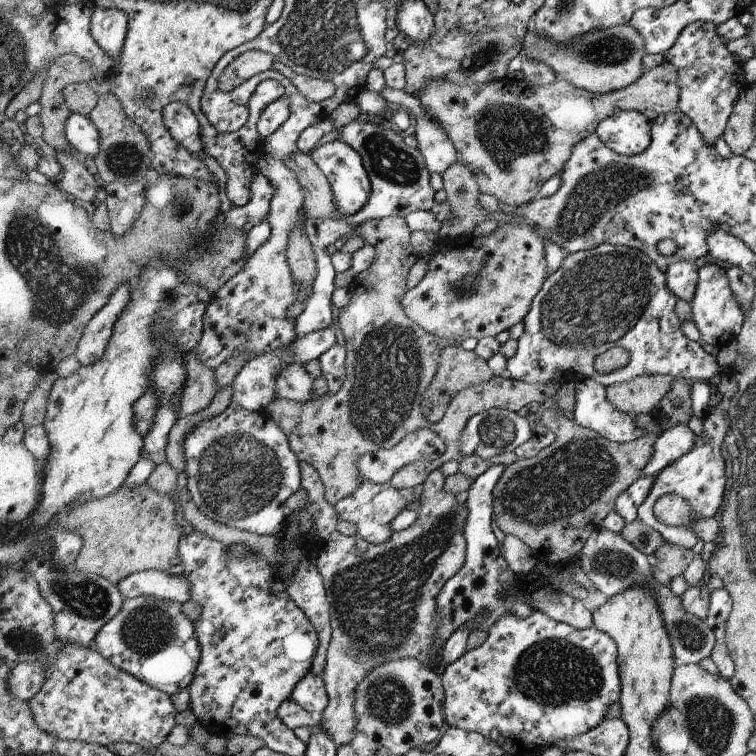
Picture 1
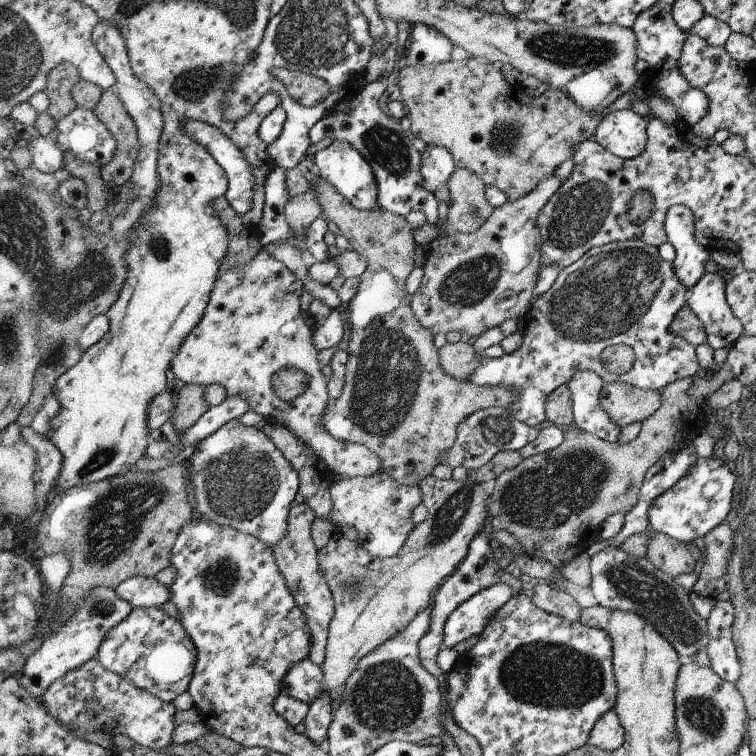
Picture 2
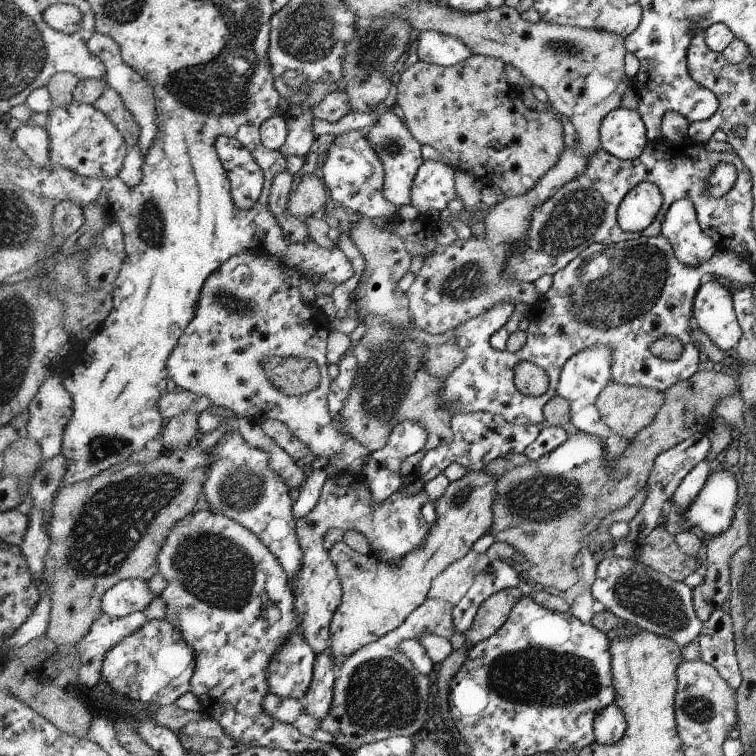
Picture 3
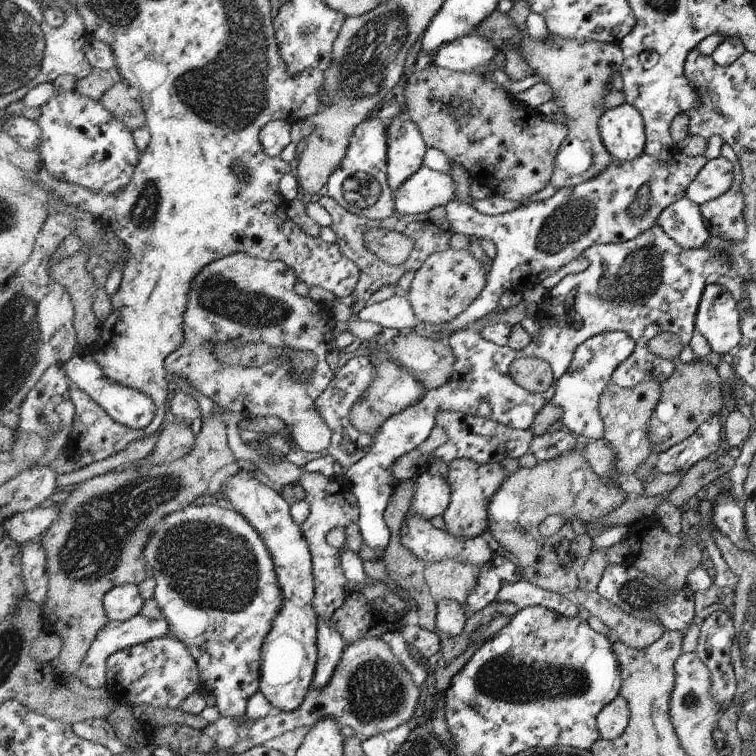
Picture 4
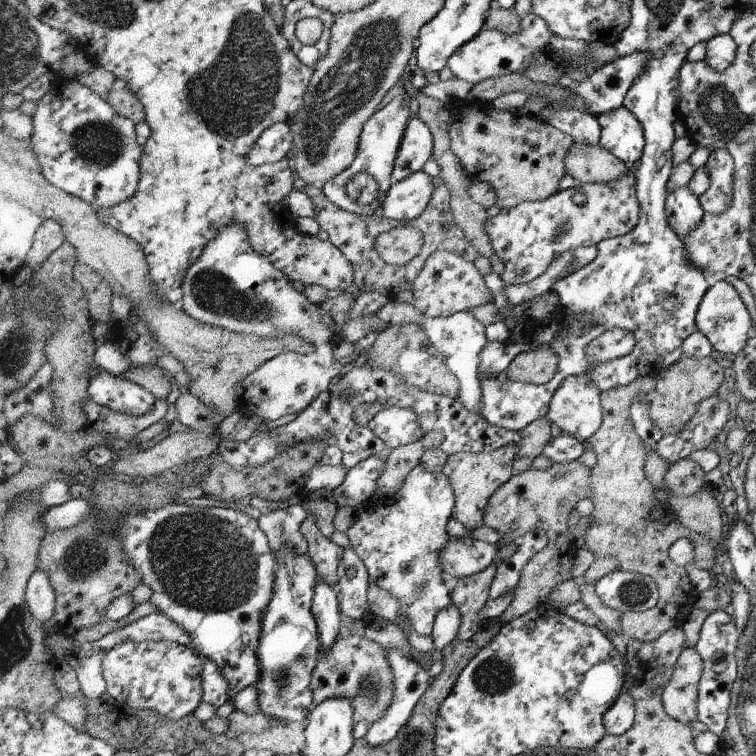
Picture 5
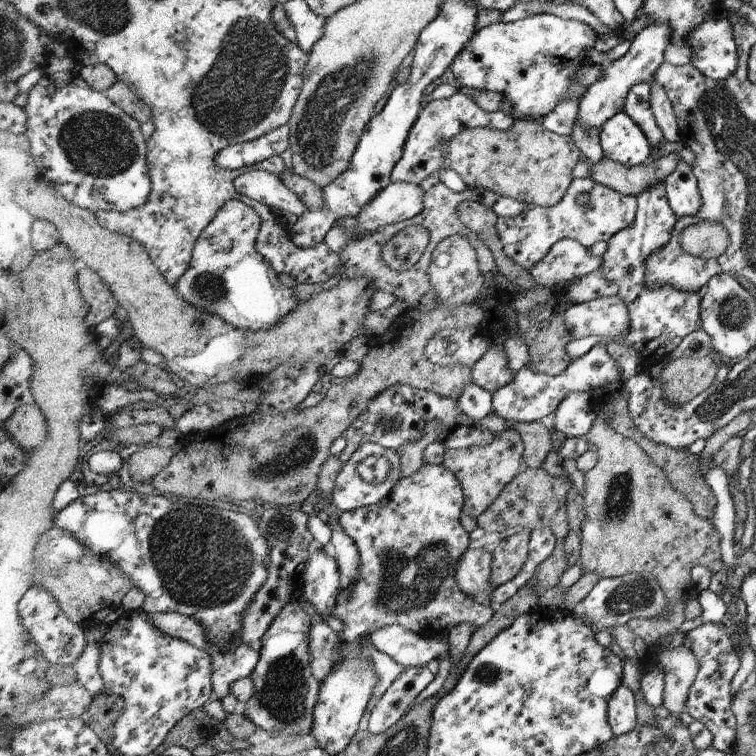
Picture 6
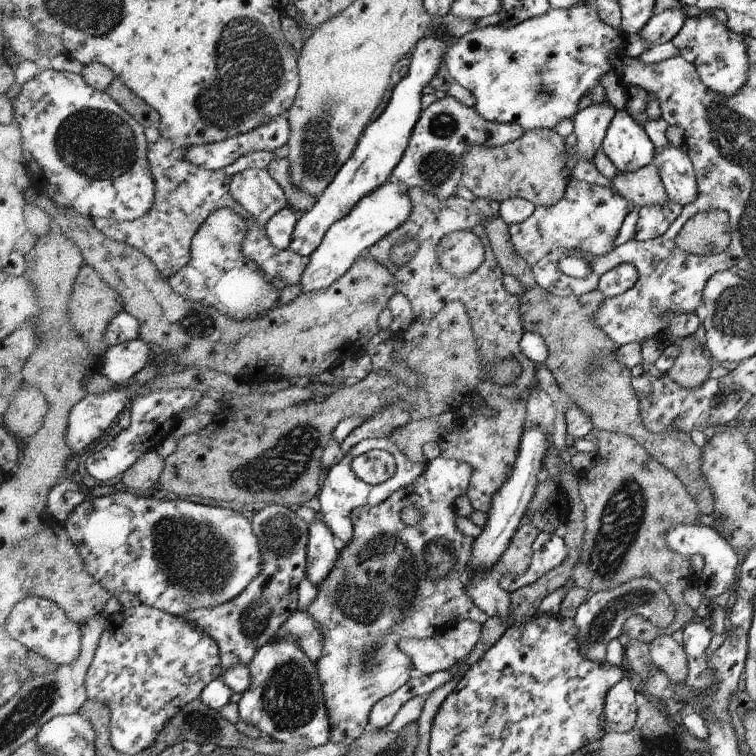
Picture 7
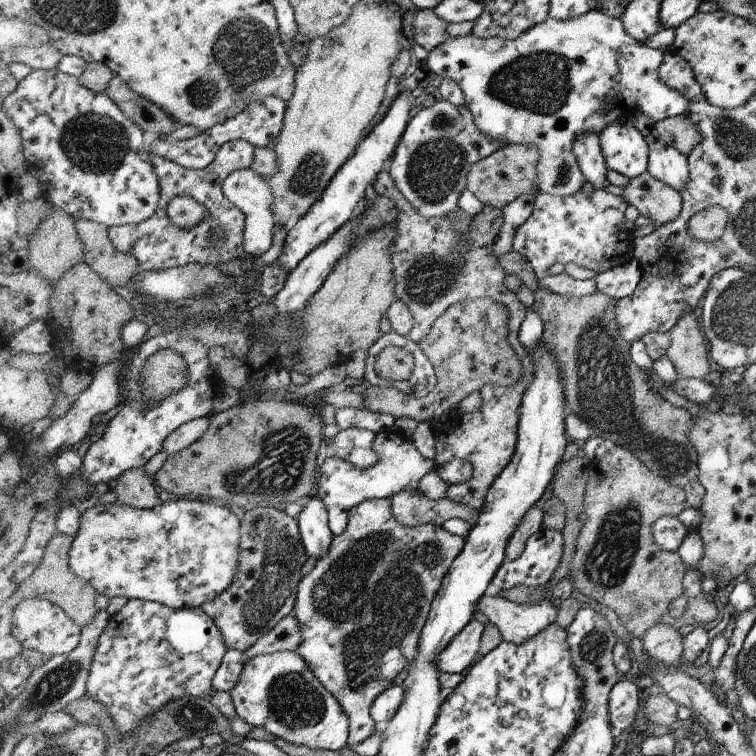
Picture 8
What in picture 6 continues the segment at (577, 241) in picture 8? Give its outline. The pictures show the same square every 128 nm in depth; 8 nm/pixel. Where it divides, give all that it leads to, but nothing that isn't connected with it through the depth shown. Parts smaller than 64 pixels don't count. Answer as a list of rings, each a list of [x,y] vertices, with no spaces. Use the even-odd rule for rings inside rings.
[[[577,178],[571,182],[562,201],[549,207],[528,204],[528,208],[515,217],[498,217],[495,229],[502,250],[529,272],[563,239],[574,239],[582,246],[590,247],[600,240],[610,240],[621,230],[628,230],[639,212],[639,199],[634,195],[620,194],[612,187],[594,182],[591,178]],[[580,192],[587,192],[590,196],[590,203],[586,207],[576,204],[576,196]]]

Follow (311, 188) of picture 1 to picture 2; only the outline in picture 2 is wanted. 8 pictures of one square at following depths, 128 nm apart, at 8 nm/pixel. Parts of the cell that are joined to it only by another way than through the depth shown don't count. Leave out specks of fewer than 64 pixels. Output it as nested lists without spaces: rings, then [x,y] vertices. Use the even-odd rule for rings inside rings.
[[[307,164],[310,187],[316,190],[323,216],[330,218],[341,234],[350,242],[351,250],[364,256],[367,270],[359,277],[358,289],[348,302],[345,321],[352,327],[347,349],[346,378],[341,396],[328,404],[322,424],[334,440],[365,445],[379,458],[385,474],[396,482],[405,476],[431,475],[440,456],[450,450],[457,438],[456,429],[464,418],[489,407],[508,409],[518,398],[514,388],[476,386],[472,382],[448,377],[438,364],[438,350],[432,342],[432,332],[416,319],[411,308],[411,295],[406,291],[406,279],[415,268],[414,230],[404,217],[383,210],[360,211],[352,207],[334,186],[318,176]]]

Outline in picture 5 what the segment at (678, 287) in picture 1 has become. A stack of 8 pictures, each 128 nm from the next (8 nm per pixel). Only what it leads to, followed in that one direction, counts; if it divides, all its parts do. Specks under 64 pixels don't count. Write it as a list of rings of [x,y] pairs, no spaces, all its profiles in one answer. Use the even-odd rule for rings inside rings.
[[[689,185],[667,194],[665,212],[668,222],[680,238],[695,231],[705,215],[697,196],[692,194]]]

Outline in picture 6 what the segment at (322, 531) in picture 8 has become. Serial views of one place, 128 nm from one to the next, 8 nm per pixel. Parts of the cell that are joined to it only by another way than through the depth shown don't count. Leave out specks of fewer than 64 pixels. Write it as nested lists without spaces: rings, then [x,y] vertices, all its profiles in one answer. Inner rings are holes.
[[[318,549],[307,560],[303,595],[321,617],[332,616],[342,586],[338,563],[332,557],[331,549]]]

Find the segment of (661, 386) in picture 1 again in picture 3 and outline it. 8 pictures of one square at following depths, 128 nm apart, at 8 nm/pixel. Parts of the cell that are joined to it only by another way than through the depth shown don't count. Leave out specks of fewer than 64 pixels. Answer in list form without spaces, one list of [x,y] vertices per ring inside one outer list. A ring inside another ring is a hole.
[[[610,380],[598,393],[595,406],[599,410],[600,418],[606,426],[610,427],[612,434],[627,438],[631,443],[638,432],[653,422],[656,412],[660,410],[663,402],[663,392],[646,387],[620,384]]]

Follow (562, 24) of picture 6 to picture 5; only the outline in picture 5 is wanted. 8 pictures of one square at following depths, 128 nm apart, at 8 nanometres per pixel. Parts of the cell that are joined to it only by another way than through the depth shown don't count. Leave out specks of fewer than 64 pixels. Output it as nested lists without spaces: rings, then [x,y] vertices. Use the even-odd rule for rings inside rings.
[[[529,12],[521,20],[522,33],[518,36],[505,36],[494,29],[482,28],[481,31],[468,41],[466,45],[460,46],[451,54],[448,60],[448,68],[454,77],[466,82],[481,82],[487,78],[496,78],[503,74],[513,72],[524,73],[523,70],[532,63],[535,63],[535,54],[548,52],[548,42],[553,32],[544,22],[543,18]]]

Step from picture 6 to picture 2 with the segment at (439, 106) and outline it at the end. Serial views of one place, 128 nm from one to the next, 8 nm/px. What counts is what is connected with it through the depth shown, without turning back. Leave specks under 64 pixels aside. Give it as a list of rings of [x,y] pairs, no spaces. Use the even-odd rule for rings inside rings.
[[[385,78],[366,83],[365,88],[352,102],[350,114],[331,113],[310,128],[310,140],[318,143],[325,138],[352,144],[371,163],[379,186],[378,209],[406,217],[410,212],[421,211],[432,222],[438,219],[438,202],[424,188],[422,155],[413,145],[413,135],[401,122],[382,112],[378,101],[387,88]]]

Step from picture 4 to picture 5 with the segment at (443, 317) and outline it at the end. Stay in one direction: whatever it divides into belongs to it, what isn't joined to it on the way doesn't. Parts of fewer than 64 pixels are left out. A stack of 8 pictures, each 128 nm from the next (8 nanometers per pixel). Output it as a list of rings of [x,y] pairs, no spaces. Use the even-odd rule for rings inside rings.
[[[436,251],[427,258],[426,264],[415,278],[412,294],[414,307],[427,317],[450,316],[460,311],[474,309],[494,302],[492,293],[484,283],[484,278],[472,261],[461,252]]]

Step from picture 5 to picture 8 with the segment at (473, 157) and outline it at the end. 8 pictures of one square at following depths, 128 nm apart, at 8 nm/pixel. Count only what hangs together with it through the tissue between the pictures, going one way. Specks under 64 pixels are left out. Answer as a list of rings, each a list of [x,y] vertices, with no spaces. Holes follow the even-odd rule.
[[[528,143],[506,145],[490,156],[475,162],[467,176],[467,189],[482,202],[502,209],[509,202],[522,195],[538,196],[537,164],[540,158],[540,149]]]

